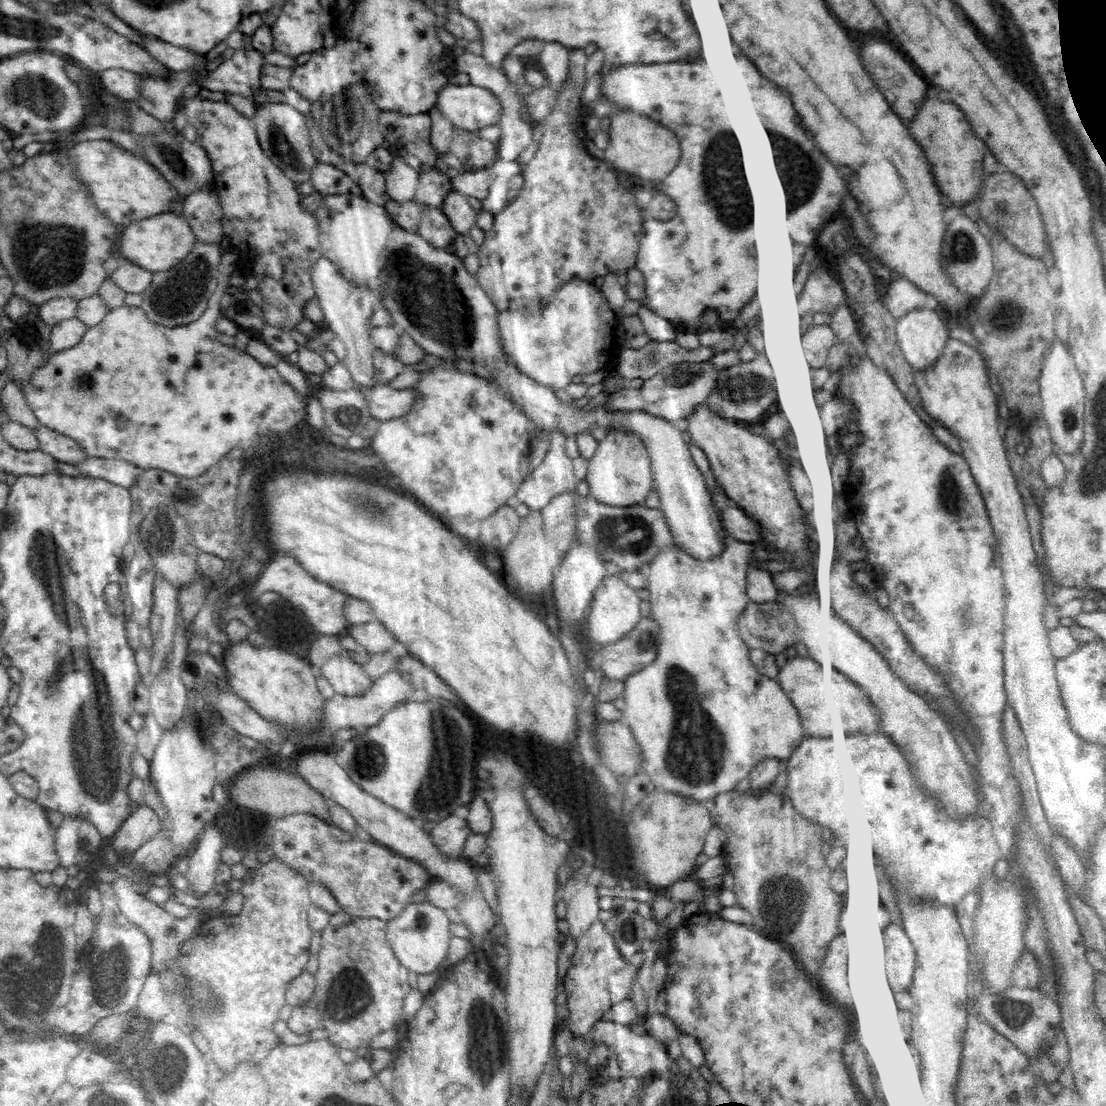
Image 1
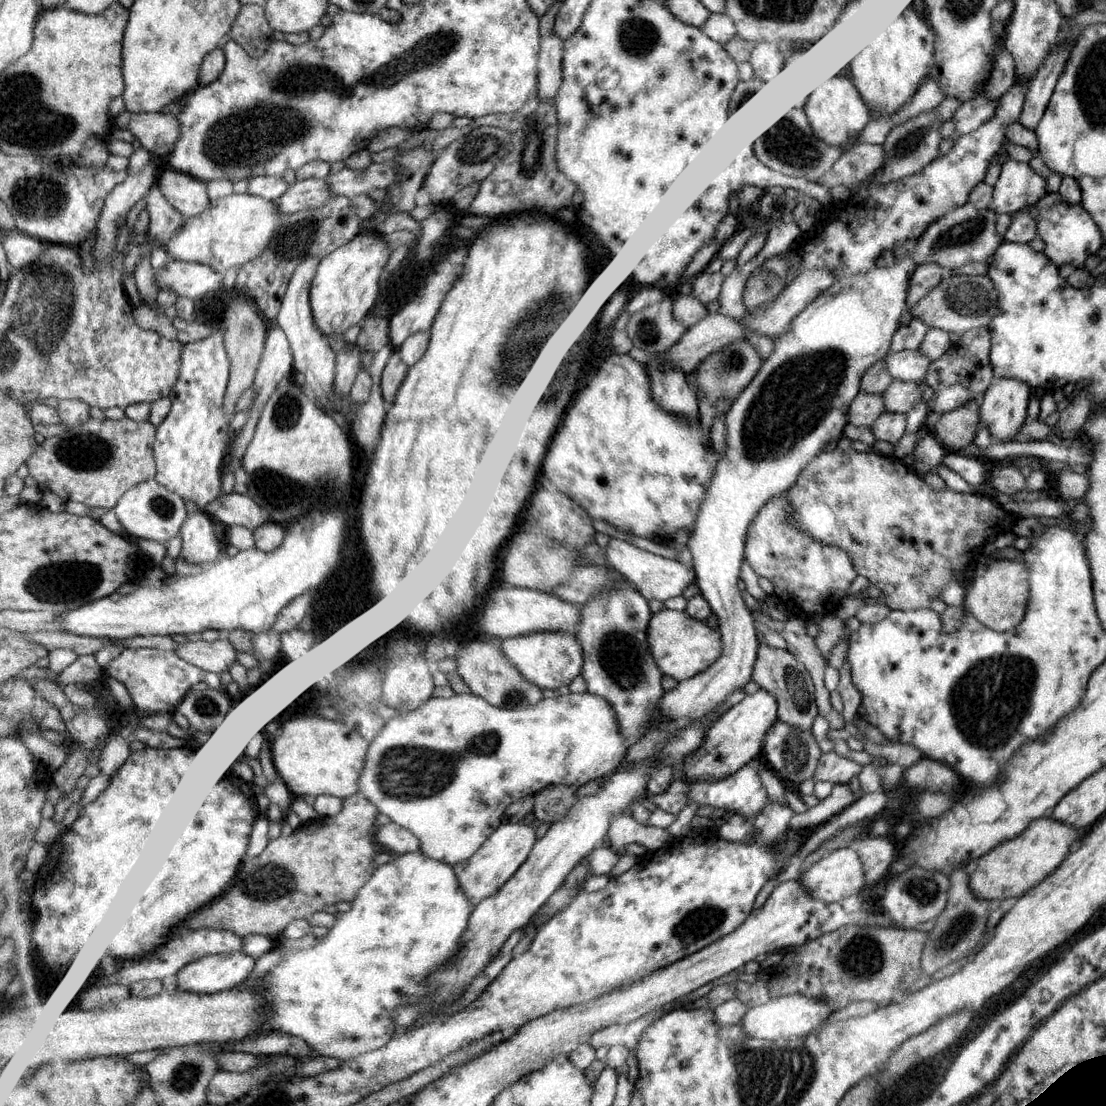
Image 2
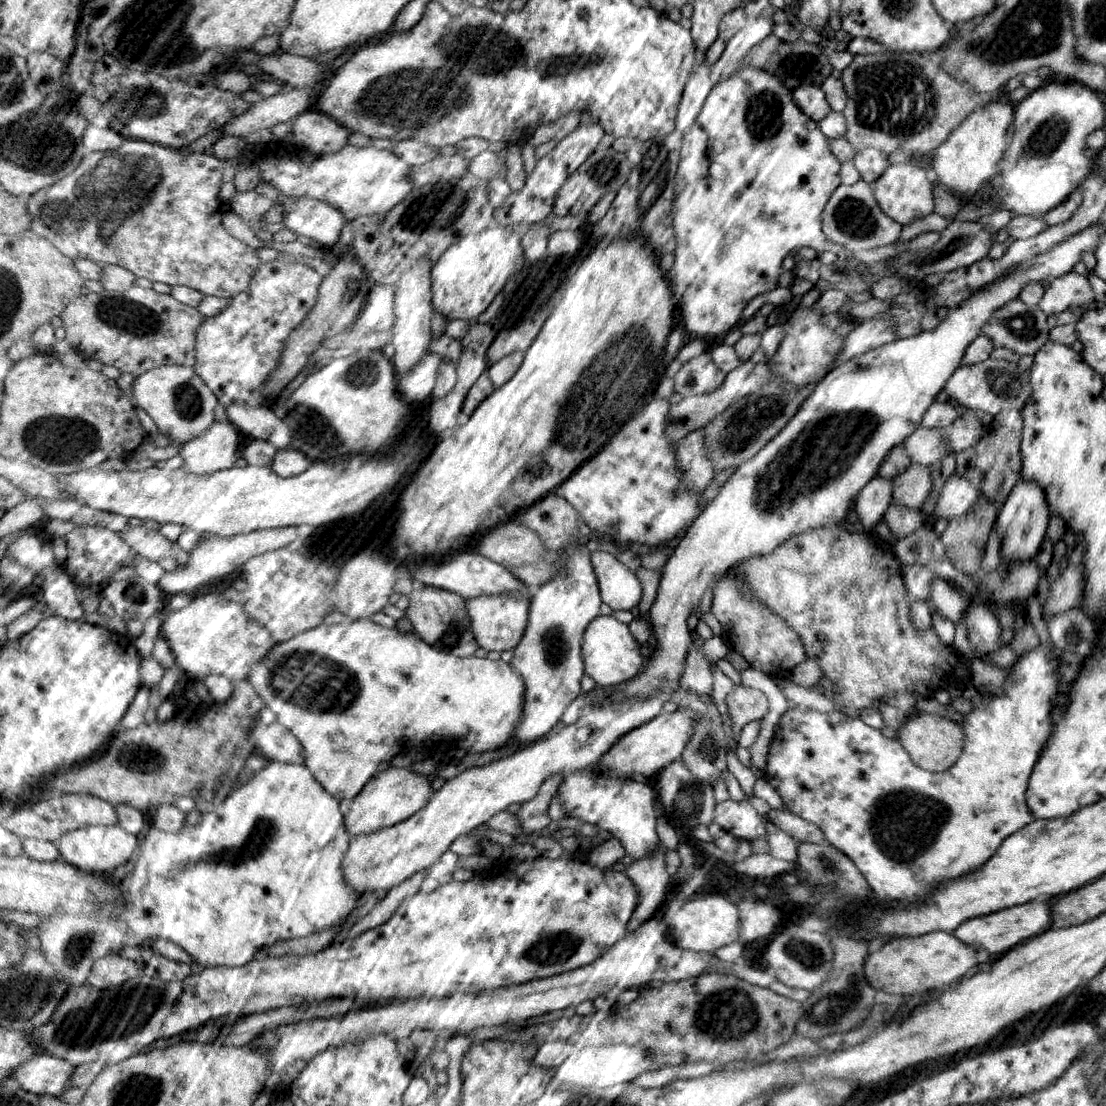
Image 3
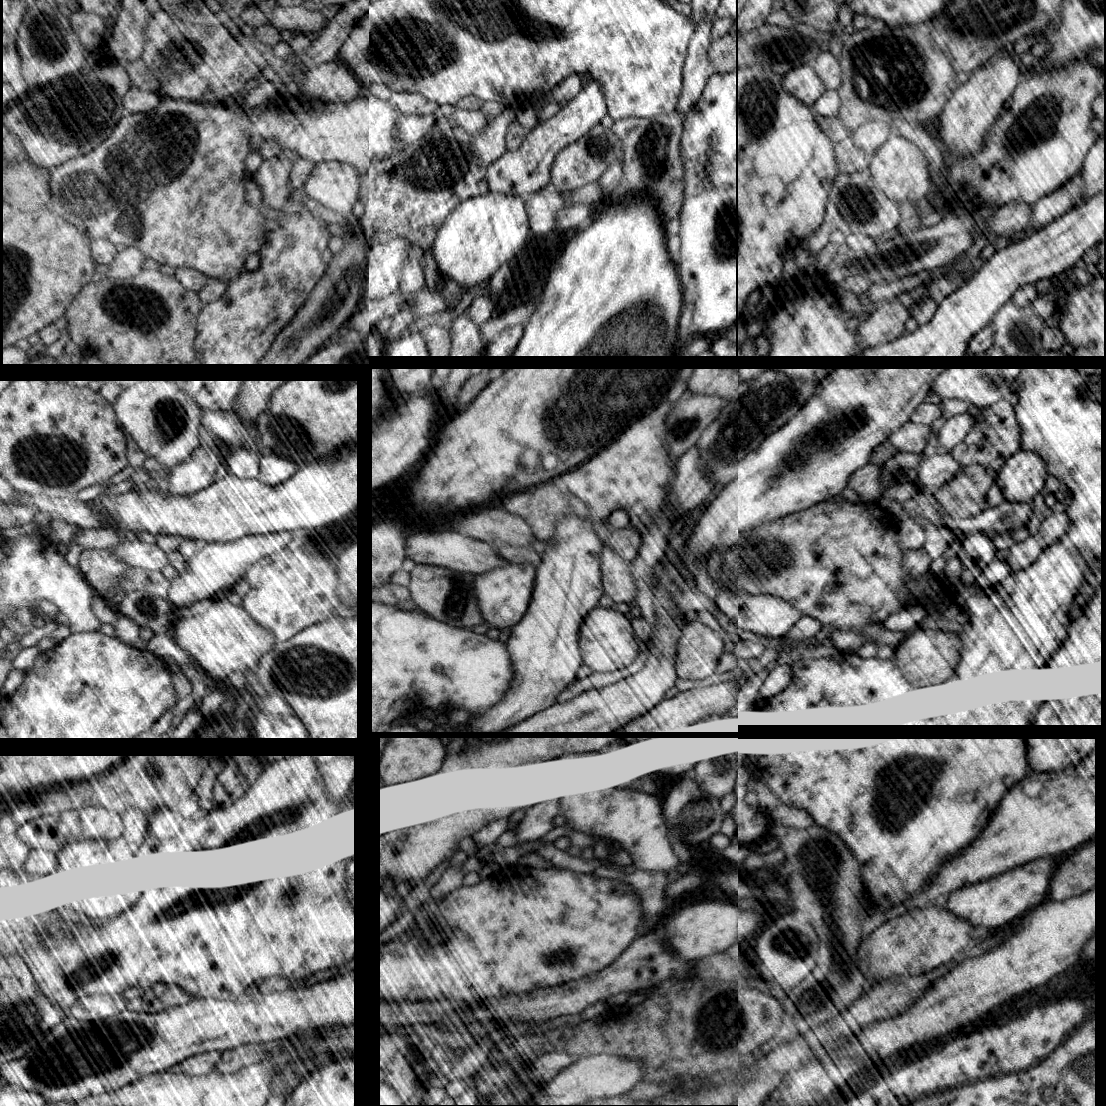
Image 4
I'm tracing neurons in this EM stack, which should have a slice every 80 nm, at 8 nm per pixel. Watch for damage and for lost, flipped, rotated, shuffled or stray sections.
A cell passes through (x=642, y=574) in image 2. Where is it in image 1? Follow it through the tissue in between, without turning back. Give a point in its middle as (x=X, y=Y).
(x=556, y=473)

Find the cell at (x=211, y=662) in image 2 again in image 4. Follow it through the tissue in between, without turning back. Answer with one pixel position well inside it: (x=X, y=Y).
(x=142, y=554)

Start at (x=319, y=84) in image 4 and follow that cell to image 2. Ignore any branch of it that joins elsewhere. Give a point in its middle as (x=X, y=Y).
(x=192, y=196)

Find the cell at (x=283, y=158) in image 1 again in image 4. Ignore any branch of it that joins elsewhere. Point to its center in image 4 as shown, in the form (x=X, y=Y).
(x=1018, y=330)

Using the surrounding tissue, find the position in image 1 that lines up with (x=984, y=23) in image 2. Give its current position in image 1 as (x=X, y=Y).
(x=76, y=88)

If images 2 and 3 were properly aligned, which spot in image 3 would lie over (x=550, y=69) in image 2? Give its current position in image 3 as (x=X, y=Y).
(x=690, y=114)

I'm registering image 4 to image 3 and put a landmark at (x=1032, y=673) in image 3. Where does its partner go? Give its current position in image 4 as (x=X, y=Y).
(x=1039, y=579)

